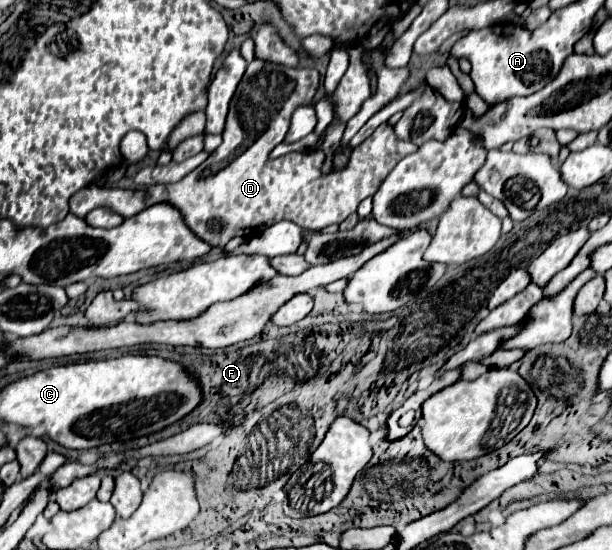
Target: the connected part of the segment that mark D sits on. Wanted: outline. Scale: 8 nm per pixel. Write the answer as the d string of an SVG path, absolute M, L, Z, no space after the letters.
M254 59L230 101L222 145L210 153L200 167L172 185L152 185L142 189L88 185L70 198L69 212L84 218L95 208L95 202L100 202L102 207L112 209L128 219L154 203L166 201L178 207L186 217L186 225L212 247L224 247L236 235L252 237L258 229L262 231L278 221L292 221L310 231L320 231L332 223L342 223L358 209L362 199L378 191L380 183L394 169L394 165L418 147L398 139L392 125L384 123L378 127L378 135L370 135L358 147L336 151L330 173L321 171L326 160L326 153L322 149L288 153L268 161L268 153L276 147L276 143L282 143L294 109L312 103L318 77L320 75L314 68L284 67Z

